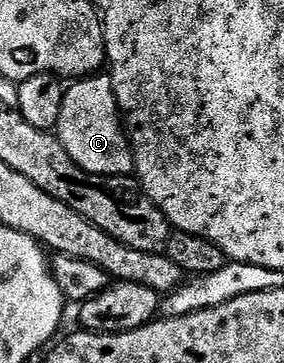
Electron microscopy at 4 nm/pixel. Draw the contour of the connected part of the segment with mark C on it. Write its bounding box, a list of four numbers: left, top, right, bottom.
[57,76,135,177]

